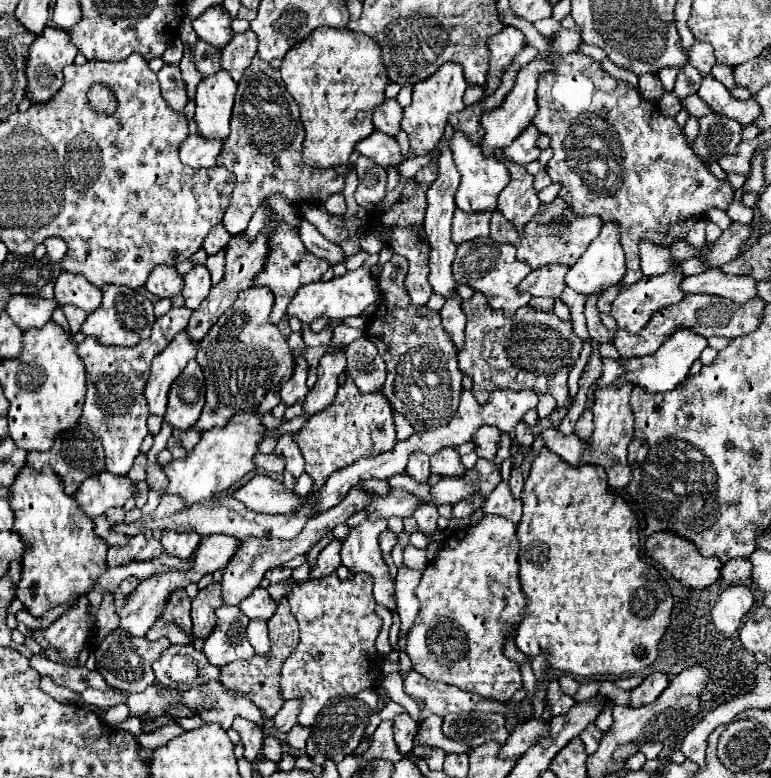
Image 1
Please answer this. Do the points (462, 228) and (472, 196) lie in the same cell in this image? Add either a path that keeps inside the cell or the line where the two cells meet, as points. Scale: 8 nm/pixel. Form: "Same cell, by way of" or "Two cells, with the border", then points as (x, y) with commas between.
Two cells, with the border (456, 209), (468, 213), (486, 211), (491, 211), (492, 213)

